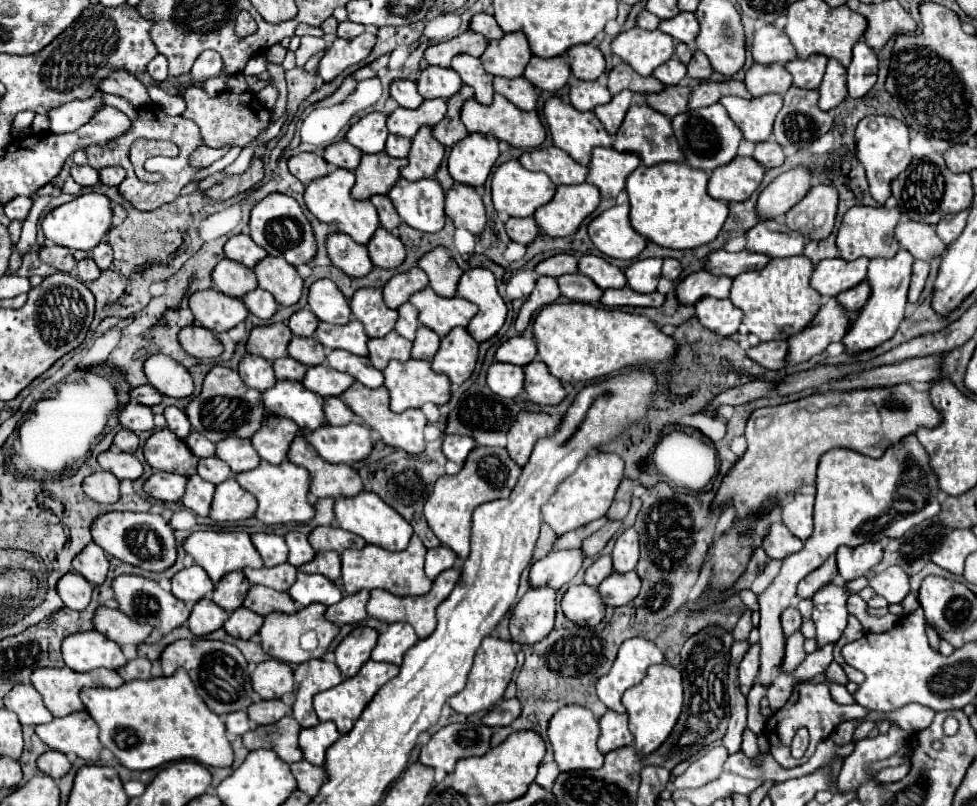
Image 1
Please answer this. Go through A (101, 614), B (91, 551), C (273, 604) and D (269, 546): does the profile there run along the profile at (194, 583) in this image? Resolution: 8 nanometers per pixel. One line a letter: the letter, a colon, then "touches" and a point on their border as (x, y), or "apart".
A: apart
B: apart
C: apart
D: apart

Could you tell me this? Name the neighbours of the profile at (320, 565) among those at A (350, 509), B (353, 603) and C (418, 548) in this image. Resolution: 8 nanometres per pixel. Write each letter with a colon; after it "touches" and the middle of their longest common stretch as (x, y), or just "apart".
A: apart
B: apart
C: touches (340, 566)

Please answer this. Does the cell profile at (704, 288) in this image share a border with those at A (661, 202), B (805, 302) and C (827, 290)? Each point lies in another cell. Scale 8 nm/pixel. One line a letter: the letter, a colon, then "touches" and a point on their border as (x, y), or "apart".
A: apart
B: touches (730, 288)
C: apart

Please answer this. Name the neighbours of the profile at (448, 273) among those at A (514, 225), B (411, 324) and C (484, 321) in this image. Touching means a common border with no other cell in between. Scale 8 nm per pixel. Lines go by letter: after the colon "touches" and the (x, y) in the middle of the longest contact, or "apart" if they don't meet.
A: apart
B: apart
C: touches (457, 283)

